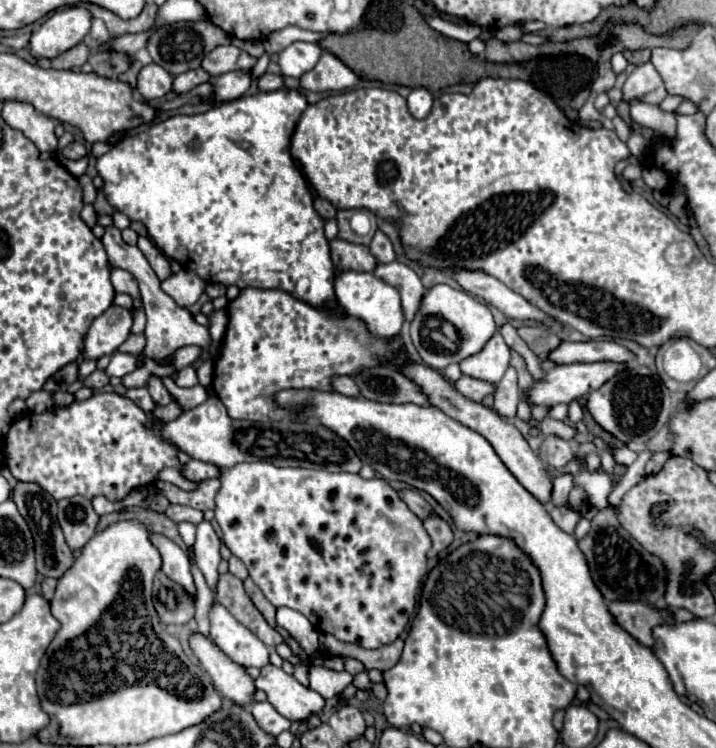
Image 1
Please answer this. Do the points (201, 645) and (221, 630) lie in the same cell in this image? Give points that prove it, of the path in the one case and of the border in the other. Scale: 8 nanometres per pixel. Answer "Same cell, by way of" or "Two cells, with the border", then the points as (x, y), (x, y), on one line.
Two cells, with the border (209, 635), (234, 662), (246, 667)

